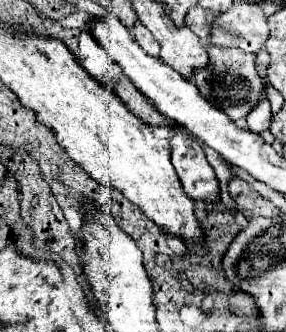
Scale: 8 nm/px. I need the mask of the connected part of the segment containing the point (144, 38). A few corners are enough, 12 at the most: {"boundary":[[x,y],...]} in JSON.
{"boundary":[[137,23],[133,33],[137,43],[153,57],[159,43],[145,26]]}

